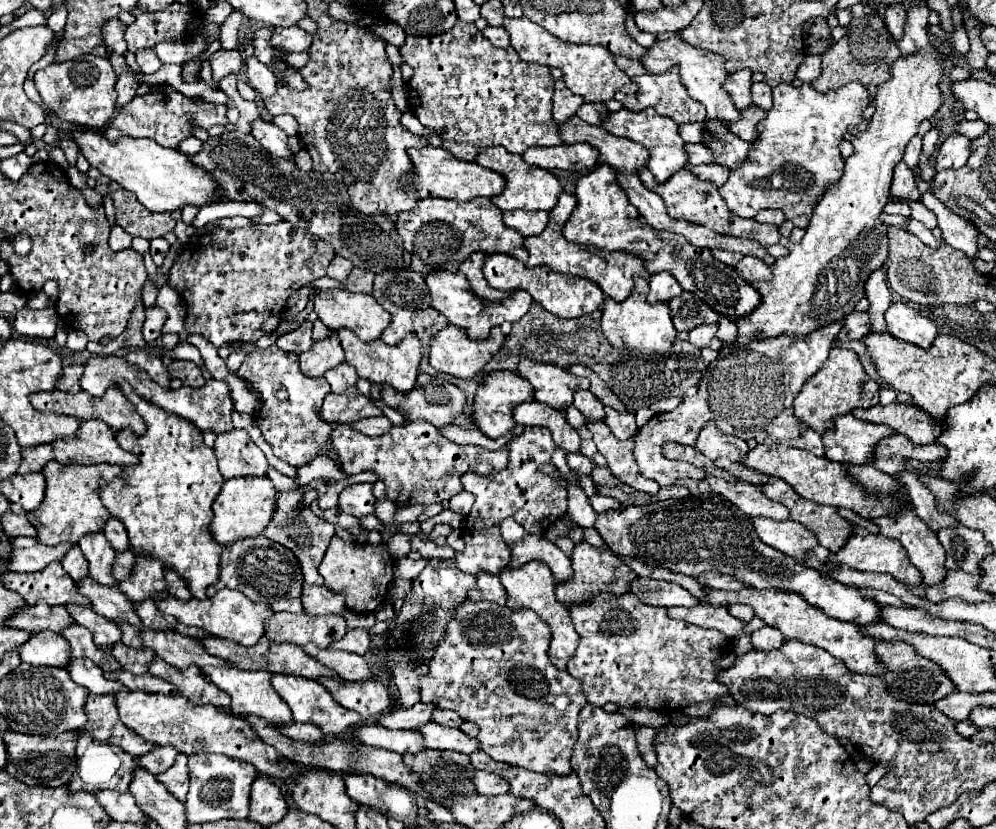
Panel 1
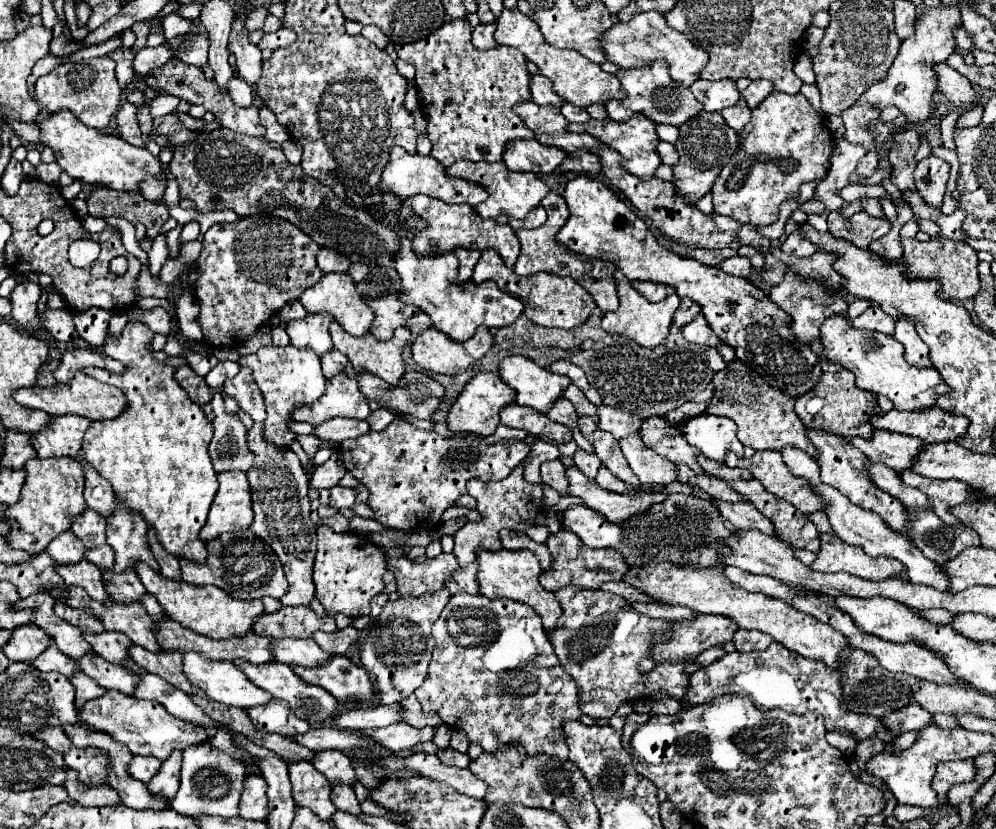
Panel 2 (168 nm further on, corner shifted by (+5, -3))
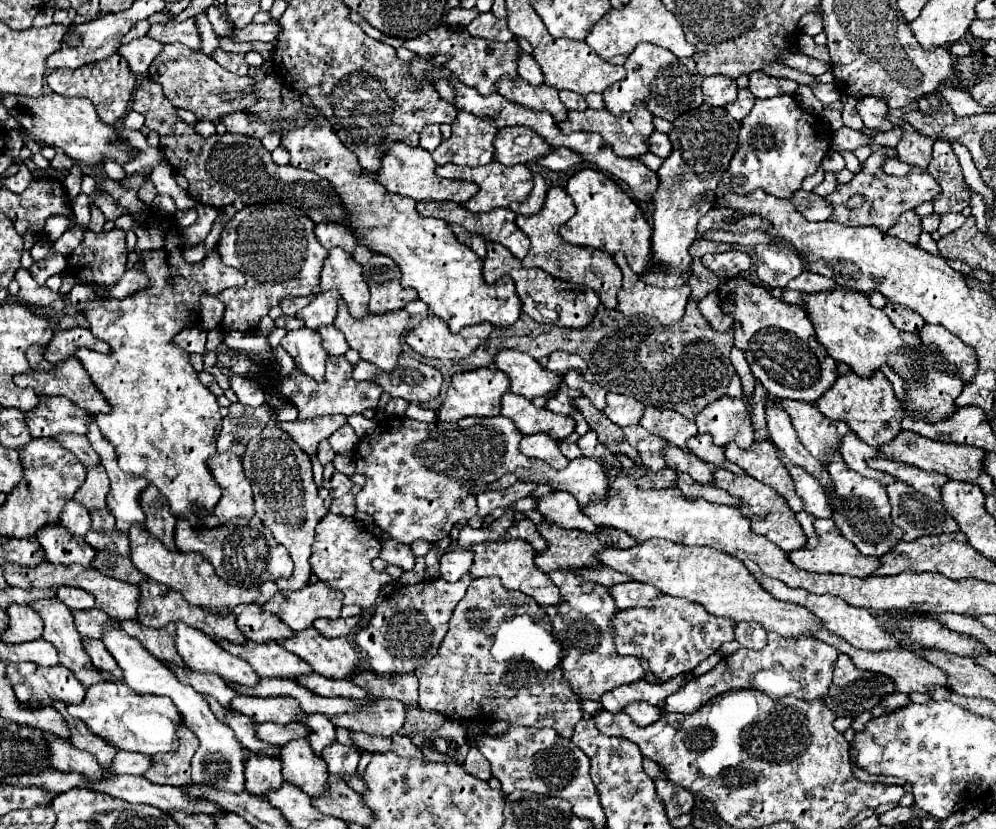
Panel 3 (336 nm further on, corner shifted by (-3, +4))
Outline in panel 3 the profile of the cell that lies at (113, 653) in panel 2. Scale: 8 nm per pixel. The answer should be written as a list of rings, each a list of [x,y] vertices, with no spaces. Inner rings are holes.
[[[98,608],[92,610],[76,610],[72,612],[76,630],[86,638],[102,638],[108,626],[120,628],[120,620],[110,618],[106,612],[100,612]]]

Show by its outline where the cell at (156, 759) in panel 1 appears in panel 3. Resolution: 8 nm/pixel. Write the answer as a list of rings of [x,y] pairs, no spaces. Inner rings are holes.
[[[118,752],[112,764],[112,772],[116,774],[144,774],[146,768],[152,768],[152,756],[132,754],[132,752]]]

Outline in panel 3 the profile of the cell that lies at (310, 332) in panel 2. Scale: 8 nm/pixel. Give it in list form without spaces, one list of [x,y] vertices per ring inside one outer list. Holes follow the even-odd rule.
[[[334,290],[318,292],[314,300],[306,308],[302,308],[296,316],[304,320],[306,328],[312,328],[312,330],[320,330],[322,326],[332,326],[336,308],[338,308],[338,300],[340,300],[338,292]]]

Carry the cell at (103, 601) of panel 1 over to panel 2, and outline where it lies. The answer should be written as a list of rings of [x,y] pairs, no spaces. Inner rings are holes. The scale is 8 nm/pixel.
[[[82,559],[80,563],[72,563],[72,565],[56,565],[56,573],[64,579],[66,585],[84,587],[86,593],[96,601],[104,603],[104,599],[110,599],[110,595],[104,589],[104,583],[100,579],[102,577],[100,569],[94,563],[90,563],[88,559]]]

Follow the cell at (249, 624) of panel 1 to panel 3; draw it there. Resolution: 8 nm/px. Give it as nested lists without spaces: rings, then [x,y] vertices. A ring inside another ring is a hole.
[[[132,526],[128,532],[130,538],[130,548],[132,548],[132,564],[144,572],[148,578],[162,582],[170,586],[172,590],[180,592],[188,604],[200,606],[216,616],[228,616],[234,612],[236,606],[240,604],[252,604],[258,600],[260,590],[250,588],[244,590],[239,586],[230,586],[228,582],[220,580],[208,560],[204,560],[200,554],[182,554],[182,552],[170,552],[166,550],[156,538],[152,538],[144,528]]]

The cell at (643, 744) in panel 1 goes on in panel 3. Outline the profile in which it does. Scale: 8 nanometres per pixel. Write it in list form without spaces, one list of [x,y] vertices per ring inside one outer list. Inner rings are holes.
[[[632,702],[632,704],[628,704],[628,706],[624,708],[624,712],[626,712],[626,714],[632,718],[632,722],[638,724],[638,726],[648,726],[648,724],[660,720],[660,716],[662,716],[662,714],[660,714],[660,708],[648,704],[648,702]]]

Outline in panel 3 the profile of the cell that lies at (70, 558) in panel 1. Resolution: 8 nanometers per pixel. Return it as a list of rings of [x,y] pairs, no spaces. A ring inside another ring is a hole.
[[[74,500],[64,506],[64,510],[62,510],[62,514],[60,514],[60,524],[62,524],[62,528],[66,528],[68,534],[74,536],[74,538],[86,538],[88,530],[92,528],[88,510],[86,510],[82,504],[76,504]]]

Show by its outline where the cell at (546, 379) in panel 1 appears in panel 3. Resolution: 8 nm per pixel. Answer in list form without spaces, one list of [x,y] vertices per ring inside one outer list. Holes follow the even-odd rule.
[[[520,350],[498,352],[494,364],[510,378],[510,392],[528,398],[538,408],[546,406],[562,382],[562,374],[548,372],[538,360]]]

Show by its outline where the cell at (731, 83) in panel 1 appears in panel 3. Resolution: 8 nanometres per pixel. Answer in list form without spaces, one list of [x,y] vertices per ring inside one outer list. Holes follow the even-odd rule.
[[[708,76],[702,82],[704,102],[710,106],[726,106],[732,100],[736,100],[738,86],[734,80],[728,80],[728,76]]]

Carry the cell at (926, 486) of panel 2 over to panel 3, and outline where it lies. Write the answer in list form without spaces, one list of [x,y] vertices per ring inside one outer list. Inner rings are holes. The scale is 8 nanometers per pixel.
[[[882,456],[868,460],[868,466],[882,470],[882,472],[894,476],[900,482],[910,484],[920,494],[928,496],[932,502],[938,502],[938,504],[940,504],[940,488],[948,482],[948,476],[940,476],[938,472],[926,472],[926,470],[916,468],[916,466],[896,462],[896,460],[890,460],[890,458],[882,458]]]

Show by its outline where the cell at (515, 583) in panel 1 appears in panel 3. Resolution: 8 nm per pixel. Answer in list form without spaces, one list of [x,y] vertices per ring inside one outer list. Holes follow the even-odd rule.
[[[524,540],[482,542],[482,544],[472,546],[472,552],[474,552],[474,564],[472,564],[472,570],[470,570],[470,576],[472,576],[472,578],[498,576],[508,590],[520,590],[520,592],[528,594],[528,596],[532,596],[538,604],[542,604],[544,608],[560,604],[558,588],[552,584],[550,576],[544,574],[544,572],[540,572],[540,568],[536,568],[536,564],[534,564],[536,550],[532,548],[532,544],[528,544],[528,542],[524,542]]]

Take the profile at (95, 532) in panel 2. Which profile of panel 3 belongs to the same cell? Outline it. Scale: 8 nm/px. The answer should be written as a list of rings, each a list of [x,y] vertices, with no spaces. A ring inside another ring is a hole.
[[[102,466],[88,470],[86,480],[82,484],[82,488],[76,492],[74,500],[78,504],[84,504],[88,508],[88,512],[100,512],[106,508],[106,496],[110,492],[110,480],[104,472]]]

